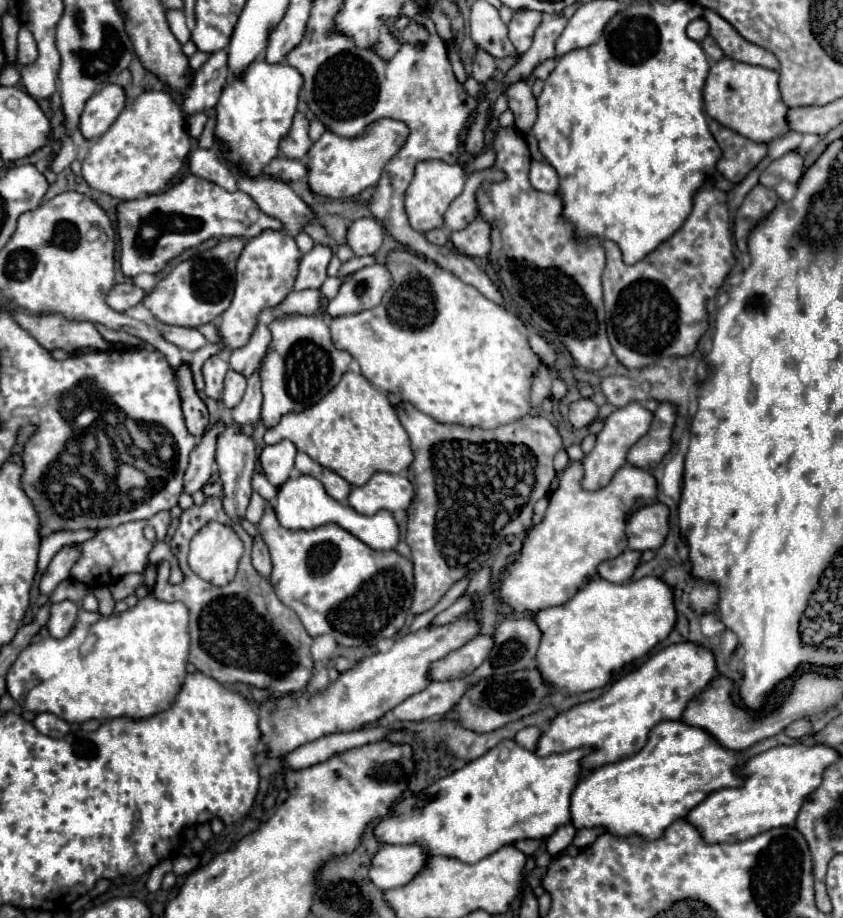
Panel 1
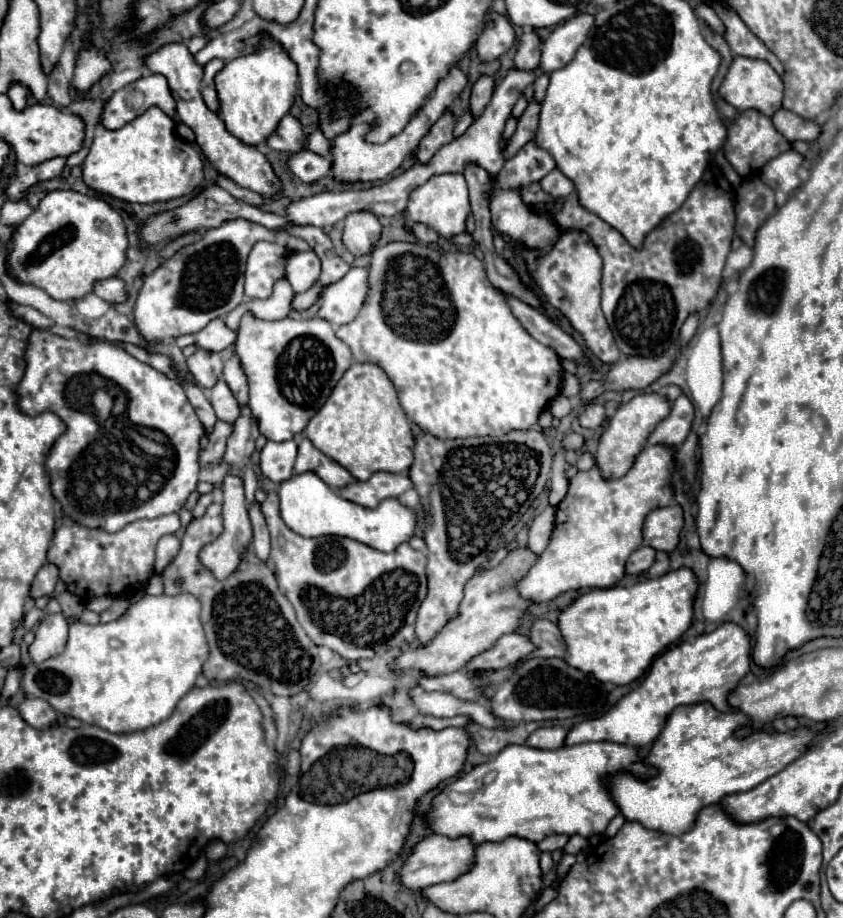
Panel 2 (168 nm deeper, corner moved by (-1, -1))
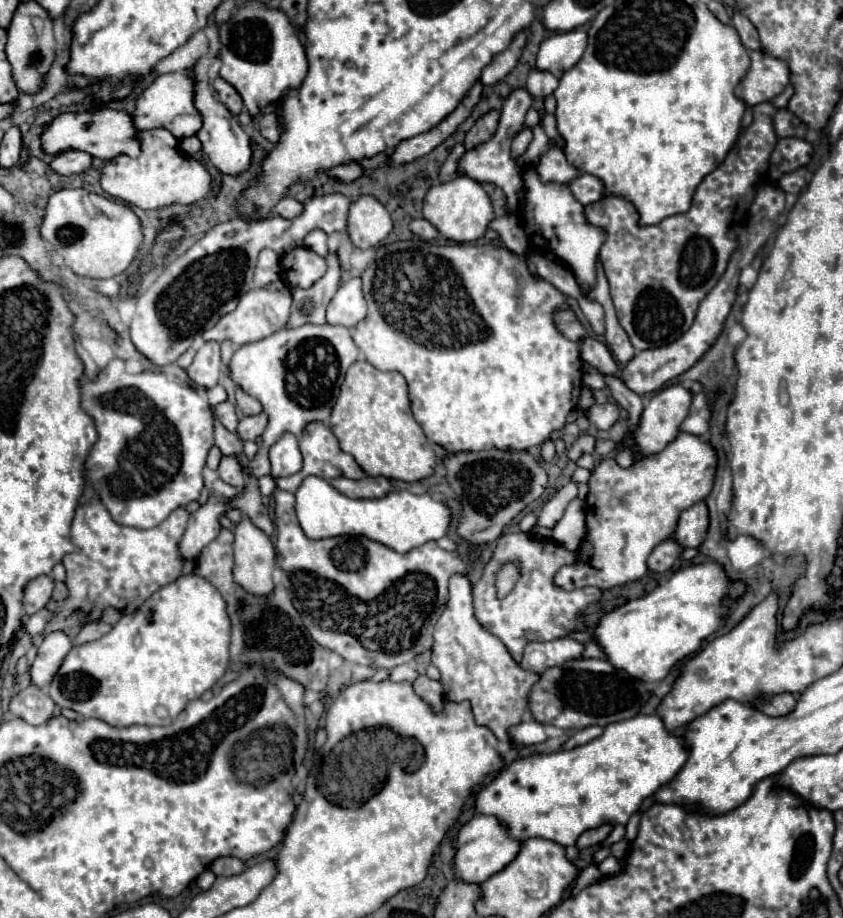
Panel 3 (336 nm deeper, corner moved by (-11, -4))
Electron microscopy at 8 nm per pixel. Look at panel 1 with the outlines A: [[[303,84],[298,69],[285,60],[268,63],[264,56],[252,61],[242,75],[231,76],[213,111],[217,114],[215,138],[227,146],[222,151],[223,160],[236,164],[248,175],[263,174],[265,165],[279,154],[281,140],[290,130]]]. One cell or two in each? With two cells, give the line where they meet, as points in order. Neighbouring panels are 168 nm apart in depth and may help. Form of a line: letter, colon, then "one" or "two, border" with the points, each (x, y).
A: one

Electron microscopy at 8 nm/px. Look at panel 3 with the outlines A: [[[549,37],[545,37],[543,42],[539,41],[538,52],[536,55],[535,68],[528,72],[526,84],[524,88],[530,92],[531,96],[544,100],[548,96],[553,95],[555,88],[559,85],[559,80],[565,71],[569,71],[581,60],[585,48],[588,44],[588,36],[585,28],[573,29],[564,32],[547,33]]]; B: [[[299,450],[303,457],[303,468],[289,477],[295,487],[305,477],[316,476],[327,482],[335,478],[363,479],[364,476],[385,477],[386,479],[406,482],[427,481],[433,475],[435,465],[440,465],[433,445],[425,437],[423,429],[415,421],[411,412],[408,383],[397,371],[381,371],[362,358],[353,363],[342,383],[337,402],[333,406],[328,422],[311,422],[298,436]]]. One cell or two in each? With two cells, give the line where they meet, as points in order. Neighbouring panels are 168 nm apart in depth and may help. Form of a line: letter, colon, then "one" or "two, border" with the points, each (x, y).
A: two, border (535, 68), (550, 71), (557, 78)
B: two, border (327, 423), (339, 446), (354, 459), (366, 475)

